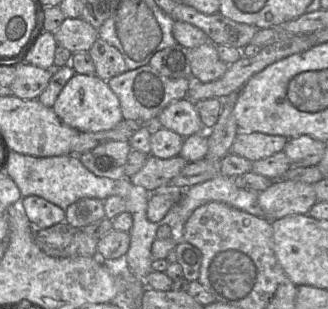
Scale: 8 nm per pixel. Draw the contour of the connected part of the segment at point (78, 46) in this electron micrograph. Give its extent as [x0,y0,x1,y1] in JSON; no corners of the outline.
[54,18,99,53]

